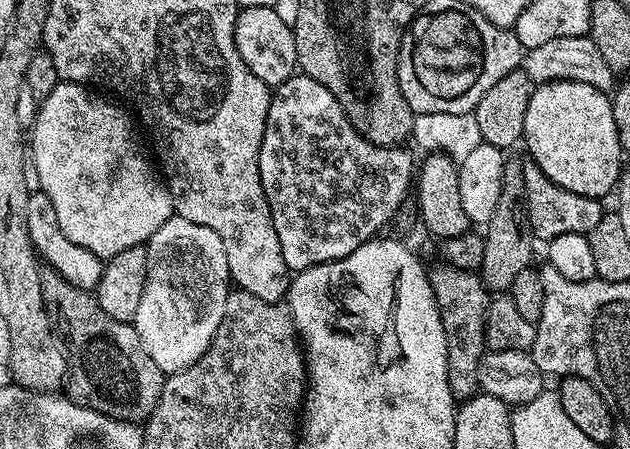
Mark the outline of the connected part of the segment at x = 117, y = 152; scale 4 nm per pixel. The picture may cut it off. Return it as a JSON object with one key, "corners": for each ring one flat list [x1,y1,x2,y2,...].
{"corners":[[60,80,56,88,41,99,34,131,31,129,28,134,28,158,36,168,38,190,46,194,48,200,52,200,52,208,56,208,56,220,60,220,64,236,80,244,80,248,88,248,88,252,96,252,96,256,108,260,116,256,116,252,124,252,124,248,149,242,172,217,174,205,165,181,156,173,151,159,142,155,134,139,132,118,130,123,129,116,120,107,102,98,93,98,89,93,93,94,77,82]]}

